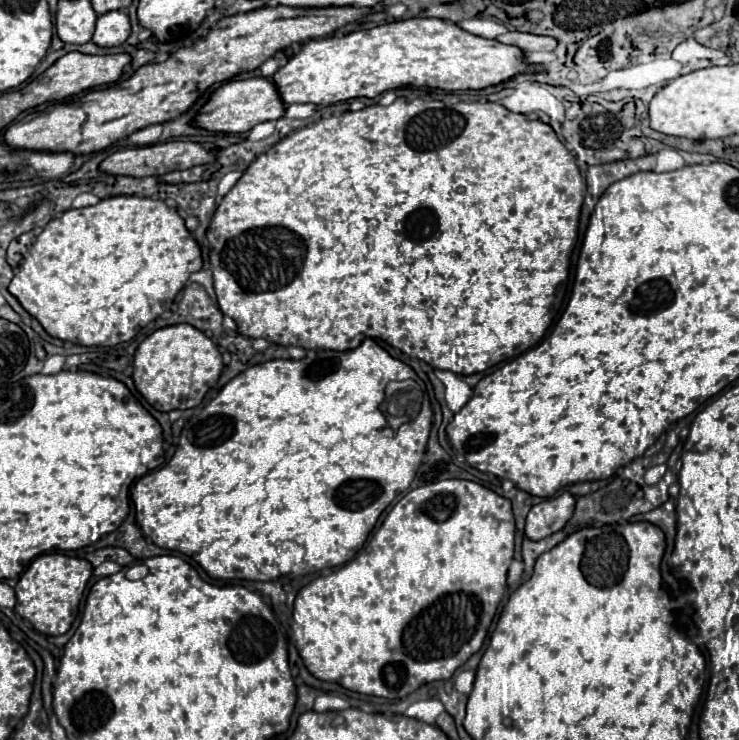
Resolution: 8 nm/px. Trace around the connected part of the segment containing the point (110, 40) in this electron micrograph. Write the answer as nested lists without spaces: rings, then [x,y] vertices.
[[[108,11],[98,15],[96,31],[92,41],[100,47],[116,47],[122,45],[130,35],[130,21],[124,11]]]

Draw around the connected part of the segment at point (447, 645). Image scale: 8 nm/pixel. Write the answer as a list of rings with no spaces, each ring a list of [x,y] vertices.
[[[446,479],[446,481],[436,481],[430,485],[412,489],[392,507],[382,527],[374,533],[370,543],[366,543],[360,555],[356,555],[350,563],[330,571],[326,577],[320,577],[318,581],[298,591],[294,601],[294,629],[296,629],[296,645],[306,669],[322,681],[332,681],[332,683],[338,681],[350,691],[388,697],[388,699],[402,699],[424,683],[450,679],[454,671],[460,665],[464,665],[468,657],[482,647],[488,635],[488,629],[492,625],[492,619],[498,611],[498,605],[502,601],[502,595],[506,589],[506,571],[510,567],[512,557],[514,557],[514,515],[512,515],[510,501],[506,497],[500,497],[498,493],[494,493],[492,489],[486,489],[480,483],[464,481],[464,479]]]

